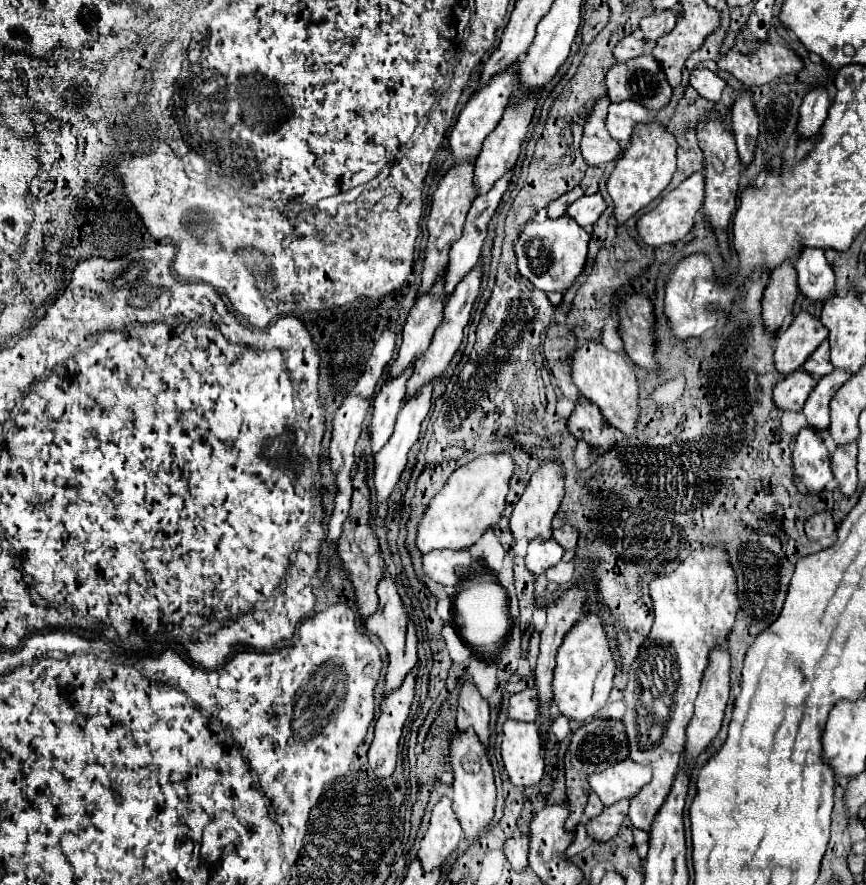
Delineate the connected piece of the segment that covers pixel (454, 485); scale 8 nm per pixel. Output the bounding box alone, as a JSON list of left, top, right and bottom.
[417,451,515,553]

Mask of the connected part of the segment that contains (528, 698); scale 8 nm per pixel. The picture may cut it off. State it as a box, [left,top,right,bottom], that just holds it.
[509,689,537,721]

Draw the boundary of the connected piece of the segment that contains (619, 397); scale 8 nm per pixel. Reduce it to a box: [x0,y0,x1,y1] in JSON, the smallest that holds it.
[569,343,639,437]

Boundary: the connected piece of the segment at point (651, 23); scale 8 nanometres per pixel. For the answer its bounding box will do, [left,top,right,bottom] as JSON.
[641,9,681,41]

